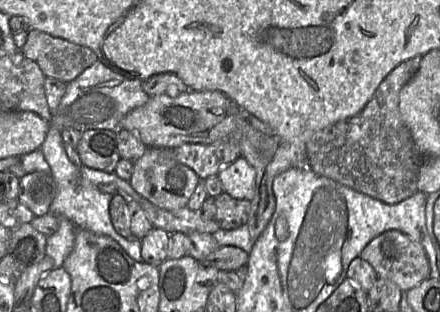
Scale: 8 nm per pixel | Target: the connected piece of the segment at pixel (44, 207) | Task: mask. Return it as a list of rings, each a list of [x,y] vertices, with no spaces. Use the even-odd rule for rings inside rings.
[[[50,172],[26,173],[19,179],[18,200],[32,213],[41,217],[48,214],[56,195],[56,184]]]

